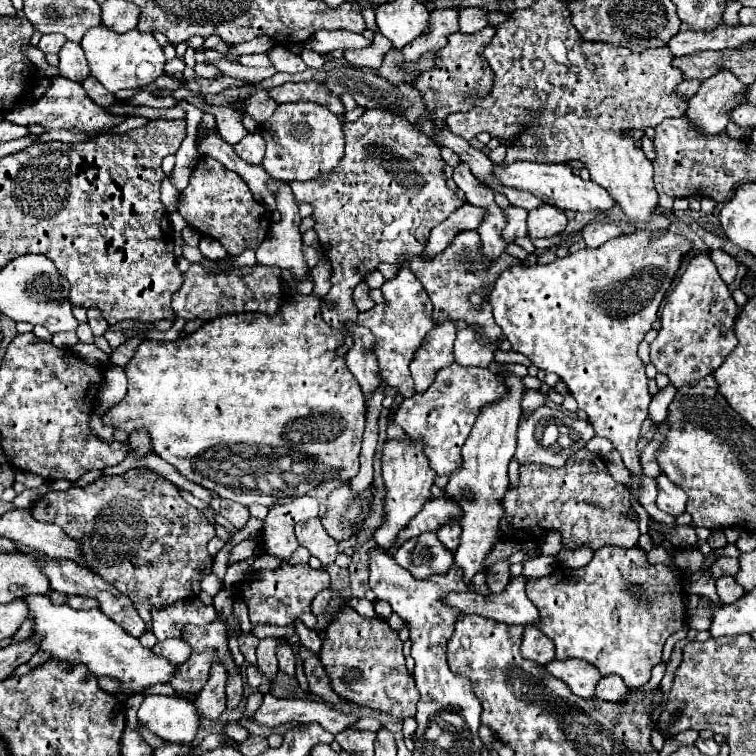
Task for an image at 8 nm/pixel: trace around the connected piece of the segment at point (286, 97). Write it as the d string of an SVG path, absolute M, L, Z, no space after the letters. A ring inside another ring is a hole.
M300 81L300 83L284 83L280 87L268 89L270 99L276 103L292 103L292 101L314 101L326 105L332 113L342 115L344 105L338 97L334 97L322 83L318 81Z

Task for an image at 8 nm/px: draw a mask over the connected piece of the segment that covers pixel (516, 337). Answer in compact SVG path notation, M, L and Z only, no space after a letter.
M638 229L634 233L610 239L598 249L582 249L548 265L510 267L500 275L490 295L494 319L502 327L506 339L512 343L512 349L526 355L538 369L556 373L566 383L570 395L578 403L578 409L586 411L596 435L610 439L612 445L620 451L624 465L642 479L642 507L650 513L650 517L666 525L676 525L674 517L656 507L656 479L648 479L642 475L640 459L636 453L640 429L644 419L648 417L648 405L652 401L648 393L648 377L644 373L644 363L636 351L646 331L652 327L660 301L664 299L678 271L680 259L688 249L690 243L686 237L666 231L654 239L650 231Z

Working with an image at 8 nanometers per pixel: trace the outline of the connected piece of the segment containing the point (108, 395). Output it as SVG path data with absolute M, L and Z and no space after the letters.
M110 367L106 371L104 385L102 385L100 393L98 393L96 413L102 415L112 405L116 405L118 401L122 401L124 395L126 395L126 375L124 375L124 369L122 367Z

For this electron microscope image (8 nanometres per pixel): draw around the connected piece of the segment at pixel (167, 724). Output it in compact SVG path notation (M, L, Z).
M146 695L140 709L138 721L164 741L190 743L198 731L198 713L188 699Z

